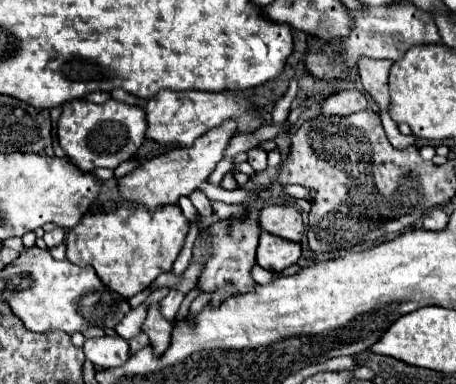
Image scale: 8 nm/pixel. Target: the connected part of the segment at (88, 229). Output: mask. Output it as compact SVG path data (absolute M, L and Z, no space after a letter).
M122 201L112 207L90 209L80 225L70 229L66 237L66 259L74 265L92 265L104 285L128 299L146 289L160 273L172 271L186 233L188 219L180 207L162 205L150 213L138 203Z

